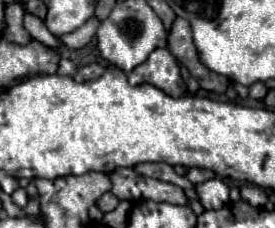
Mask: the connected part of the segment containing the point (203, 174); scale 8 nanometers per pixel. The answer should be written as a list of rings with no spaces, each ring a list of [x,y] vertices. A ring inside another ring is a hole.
[[[193,167],[193,169],[187,171],[187,179],[189,179],[193,185],[203,183],[203,181],[209,181],[209,179],[213,179],[213,177],[215,177],[215,173],[211,173],[209,169],[197,169],[197,167]]]

